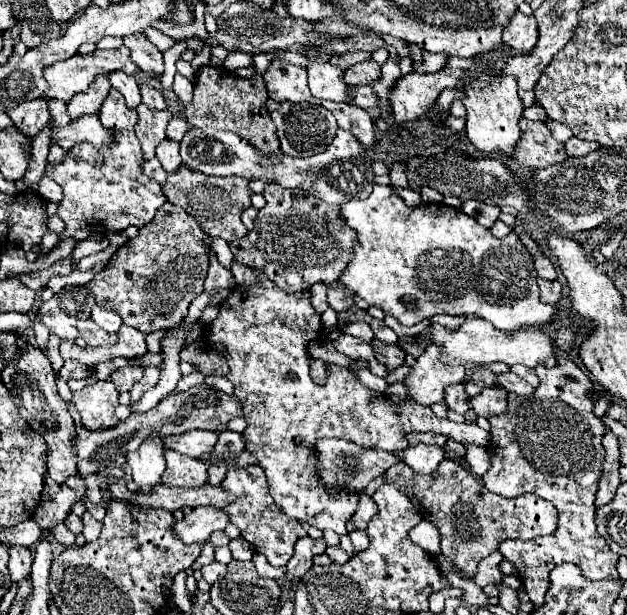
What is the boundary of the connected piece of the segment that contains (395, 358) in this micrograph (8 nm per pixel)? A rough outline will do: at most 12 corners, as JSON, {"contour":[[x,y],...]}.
{"contour":[[373,340],[375,358],[387,368],[403,366],[405,352],[399,344]]}

